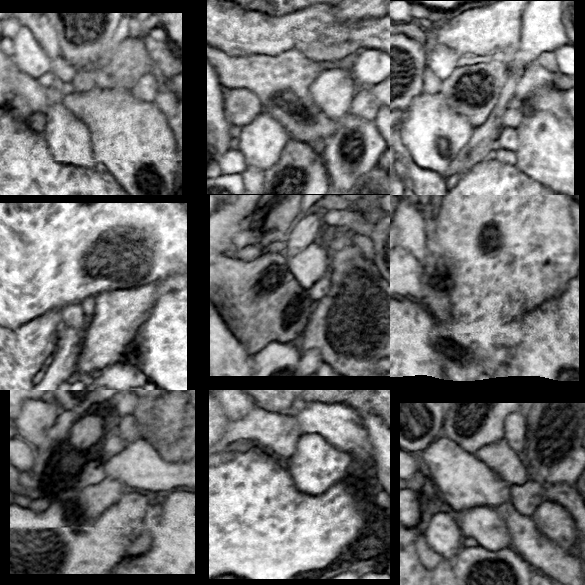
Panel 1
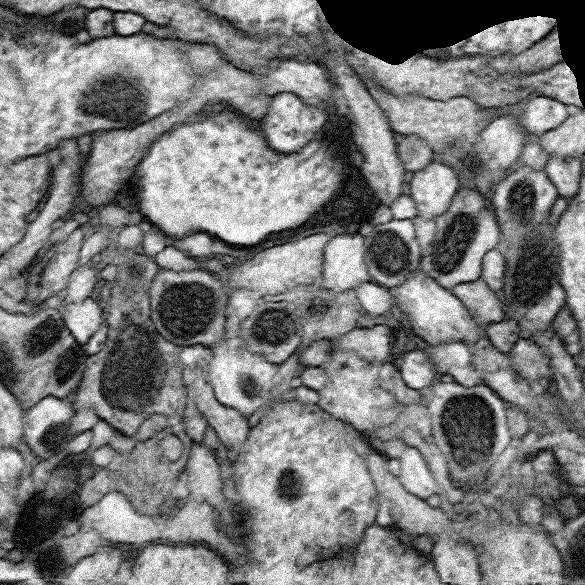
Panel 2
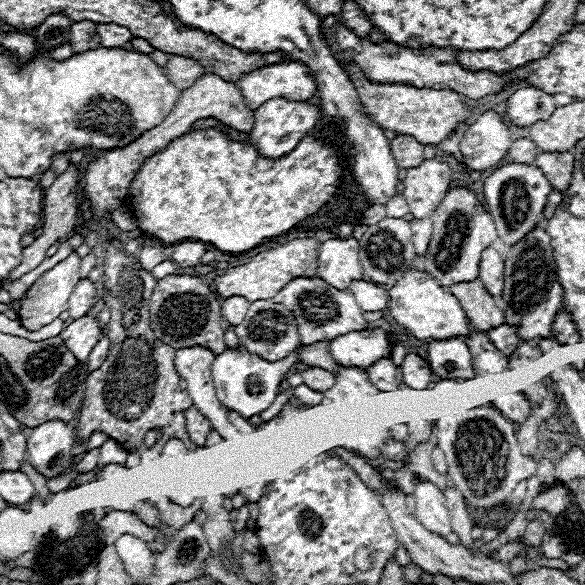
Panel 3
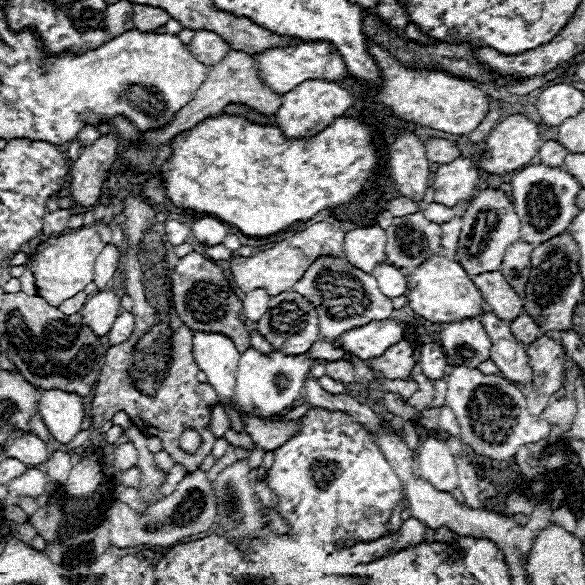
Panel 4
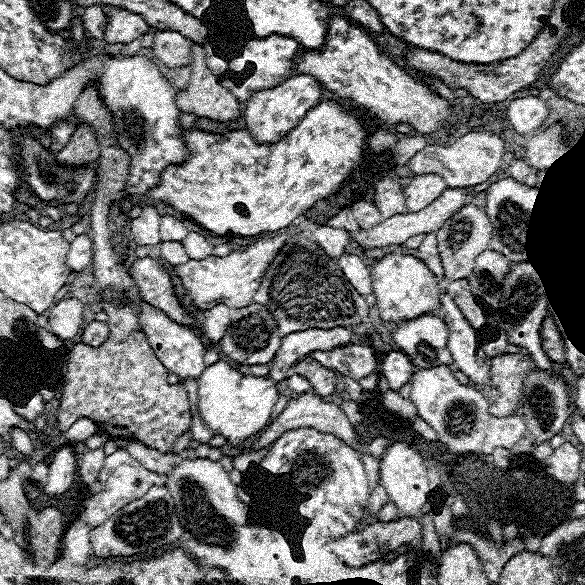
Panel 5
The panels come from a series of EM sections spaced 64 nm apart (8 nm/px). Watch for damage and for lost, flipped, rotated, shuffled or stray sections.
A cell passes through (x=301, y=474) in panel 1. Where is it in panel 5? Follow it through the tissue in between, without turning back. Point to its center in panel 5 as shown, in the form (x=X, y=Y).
(x=272, y=115)

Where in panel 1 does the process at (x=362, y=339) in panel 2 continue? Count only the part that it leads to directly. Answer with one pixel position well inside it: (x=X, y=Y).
(x=408, y=504)

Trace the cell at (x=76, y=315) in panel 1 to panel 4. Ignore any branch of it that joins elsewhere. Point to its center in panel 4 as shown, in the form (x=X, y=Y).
(x=89, y=135)

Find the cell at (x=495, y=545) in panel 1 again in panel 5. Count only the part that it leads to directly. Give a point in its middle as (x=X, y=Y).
(x=425, y=341)

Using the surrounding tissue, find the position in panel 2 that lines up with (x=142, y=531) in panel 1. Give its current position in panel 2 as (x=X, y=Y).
(x=116, y=584)

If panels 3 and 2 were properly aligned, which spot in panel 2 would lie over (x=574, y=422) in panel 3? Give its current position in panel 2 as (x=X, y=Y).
(x=563, y=403)

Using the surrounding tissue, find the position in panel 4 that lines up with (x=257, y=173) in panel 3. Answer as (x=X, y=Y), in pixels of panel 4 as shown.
(x=286, y=156)

